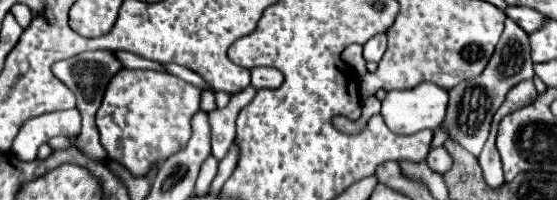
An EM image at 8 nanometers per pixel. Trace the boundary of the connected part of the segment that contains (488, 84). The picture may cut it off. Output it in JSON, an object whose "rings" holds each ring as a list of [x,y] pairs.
{"rings":[[[507,19],[505,31],[499,39],[497,49],[495,49],[489,65],[485,67],[485,71],[479,77],[475,77],[471,81],[461,81],[453,89],[449,89],[447,115],[441,123],[447,137],[453,143],[467,149],[471,155],[479,157],[479,153],[489,137],[489,123],[491,123],[495,111],[505,101],[507,91],[525,79],[533,79],[533,63],[531,63],[531,49],[529,49],[527,33],[519,25],[515,25],[515,21]]]}

